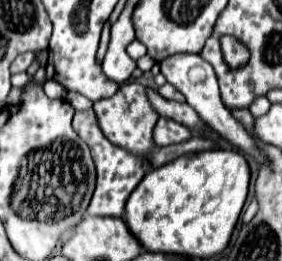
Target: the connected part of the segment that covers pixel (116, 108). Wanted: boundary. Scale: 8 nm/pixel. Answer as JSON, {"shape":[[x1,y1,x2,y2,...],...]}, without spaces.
{"shape":[[127,81,119,87,119,93,115,93,113,97,109,99,99,99,95,101,95,113,97,113,97,119,99,119,99,125,103,129,103,133,107,135,107,139,131,153,137,153,137,155,143,155,151,161,153,167,161,167,165,163,169,163,171,159,177,159,185,153,195,153,195,151,203,151,203,149,211,149,211,141,207,139,201,139,201,137,193,137,189,139,187,143,181,143,181,145,169,145,169,147,157,147,153,143,153,127,159,119,158,113,151,107,149,99,147,99,147,89,145,85,137,83,137,81]]}

